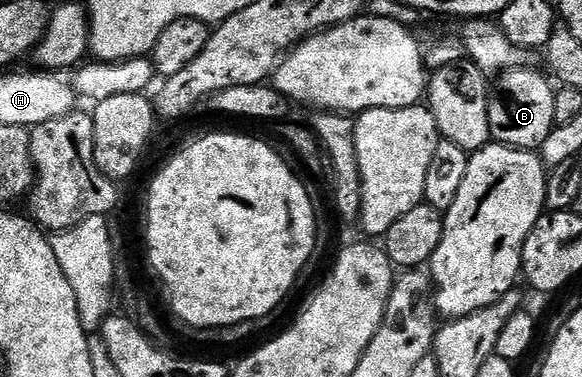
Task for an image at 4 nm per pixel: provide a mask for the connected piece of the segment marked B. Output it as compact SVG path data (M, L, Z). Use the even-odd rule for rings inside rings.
M510 69L500 76L501 99L488 100L489 137L504 147L520 151L537 151L547 141L555 126L555 97L557 91L548 78L530 69Z

